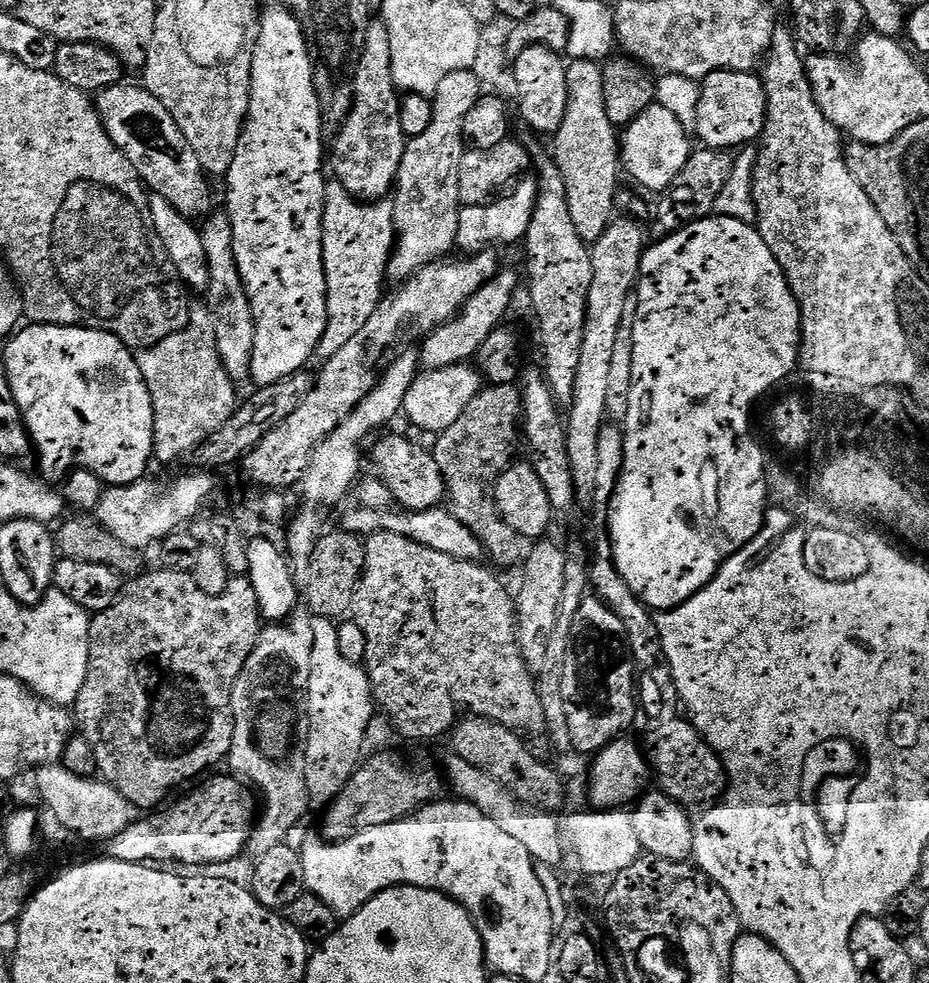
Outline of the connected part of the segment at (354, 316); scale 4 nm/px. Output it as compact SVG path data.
M329 183L324 215L324 258L328 273L328 328L320 340L318 356L329 360L374 314L385 295L384 275L398 243L396 210L391 199L361 202L343 184Z

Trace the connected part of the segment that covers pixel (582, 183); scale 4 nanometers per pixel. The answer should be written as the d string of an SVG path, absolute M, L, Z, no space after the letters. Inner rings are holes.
M573 59L568 66L569 106L559 129L554 133L556 152L560 155L560 164L564 167L562 187L567 196L570 218L573 219L581 239L595 242L613 223L612 211L616 208L616 187L622 176L622 152L618 144L618 130L608 117L605 102L605 73L591 59Z

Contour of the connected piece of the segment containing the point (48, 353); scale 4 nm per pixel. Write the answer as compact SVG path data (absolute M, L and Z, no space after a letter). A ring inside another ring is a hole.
M32 322L29 328L23 328L21 327L3 345L3 348L5 348L2 362L8 371L8 381L12 387L12 392L16 396L16 403L20 406L20 411L24 418L24 427L28 430L31 443L34 445L34 452L36 448L37 454L40 455L41 470L39 469L39 471L52 482L57 482L56 480L59 480L59 482L63 481L75 469L95 472L100 476L104 484L108 486L133 484L136 480L145 479L149 475L148 463L153 463L154 449L156 447L156 405L152 403L153 391L147 381L144 380L139 359L134 355L134 352L132 356L131 350L133 351L133 349L117 333L105 330L100 326Z

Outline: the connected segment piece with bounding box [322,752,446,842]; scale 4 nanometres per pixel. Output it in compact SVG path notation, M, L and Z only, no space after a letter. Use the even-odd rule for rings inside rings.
M376 752L365 759L349 778L347 784L335 793L332 805L324 816L323 839L328 842L348 840L364 828L386 826L420 811L426 804L441 799L445 781L432 768L415 768L396 752Z

